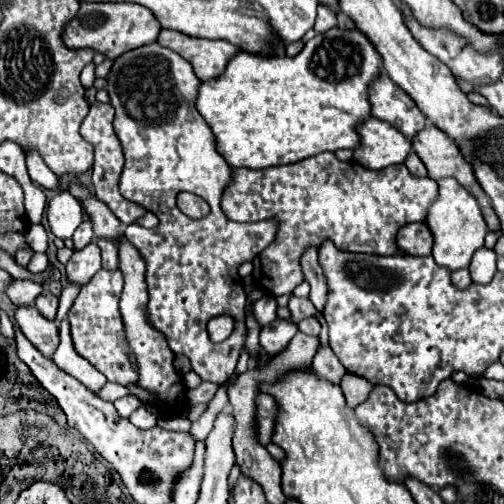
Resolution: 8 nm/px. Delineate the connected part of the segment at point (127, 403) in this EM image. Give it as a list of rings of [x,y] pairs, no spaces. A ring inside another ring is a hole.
[[[129,394],[129,396],[123,396],[123,398],[115,400],[113,404],[115,404],[115,408],[117,408],[117,412],[119,412],[121,416],[129,416],[129,414],[141,404],[141,400],[139,400],[135,394]]]

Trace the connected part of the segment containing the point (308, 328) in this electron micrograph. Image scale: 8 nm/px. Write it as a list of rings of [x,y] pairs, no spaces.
[[[309,316],[309,318],[301,320],[297,326],[303,334],[309,334],[309,336],[319,336],[319,332],[321,332],[321,322],[315,316]]]

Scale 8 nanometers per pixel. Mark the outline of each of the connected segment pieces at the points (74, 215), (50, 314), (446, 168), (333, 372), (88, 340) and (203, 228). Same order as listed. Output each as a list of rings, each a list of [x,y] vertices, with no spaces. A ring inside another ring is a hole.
[[[59,192],[59,204],[47,206],[47,218],[51,232],[65,240],[73,236],[83,221],[83,208],[69,192]]]
[[[41,294],[41,296],[35,300],[35,308],[37,308],[47,320],[55,320],[57,304],[59,304],[59,298],[53,296],[53,294]]]
[[[429,124],[423,132],[419,132],[419,136],[415,136],[411,142],[413,142],[413,150],[417,152],[417,156],[419,156],[419,158],[423,160],[423,164],[427,166],[427,170],[429,170],[429,178],[433,178],[433,180],[455,178],[455,180],[457,180],[467,192],[471,192],[471,194],[475,196],[475,200],[479,202],[481,212],[483,212],[483,218],[485,218],[489,230],[491,230],[491,232],[501,232],[501,222],[499,222],[499,218],[497,218],[497,214],[495,214],[491,202],[487,202],[487,194],[483,192],[483,188],[479,186],[479,182],[475,180],[473,166],[461,156],[457,144],[455,144],[453,140],[449,140],[449,136],[447,136],[445,132],[441,132],[439,128],[435,128],[433,124]]]
[[[321,346],[321,348],[319,348],[319,352],[317,352],[317,356],[315,356],[311,368],[313,368],[313,372],[315,372],[319,378],[329,380],[331,384],[341,384],[341,378],[343,378],[343,374],[347,372],[329,346]]]
[[[99,270],[79,292],[75,298],[71,310],[69,310],[69,322],[71,322],[71,336],[75,350],[89,360],[99,372],[107,376],[109,382],[119,382],[123,386],[137,382],[137,364],[131,356],[131,350],[127,348],[127,338],[119,314],[119,298],[123,292],[123,274],[119,270],[107,272]]]
[[[155,42],[119,56],[107,80],[115,108],[113,126],[125,154],[119,190],[159,218],[155,230],[136,223],[125,229],[127,240],[147,264],[149,322],[167,336],[175,354],[191,360],[201,380],[223,384],[235,372],[245,342],[245,292],[237,268],[275,240],[279,222],[269,218],[259,224],[239,224],[225,218],[219,202],[233,178],[233,168],[217,150],[209,124],[195,108],[201,80],[185,58]],[[183,190],[207,200],[211,212],[201,220],[187,218],[175,206],[175,196]],[[221,314],[235,318],[235,330],[225,342],[213,344],[205,326]]]

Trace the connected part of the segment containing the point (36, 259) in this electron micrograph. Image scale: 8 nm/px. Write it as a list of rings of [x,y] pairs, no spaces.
[[[33,254],[27,270],[31,270],[31,272],[43,272],[47,268],[47,264],[49,264],[47,254]]]

